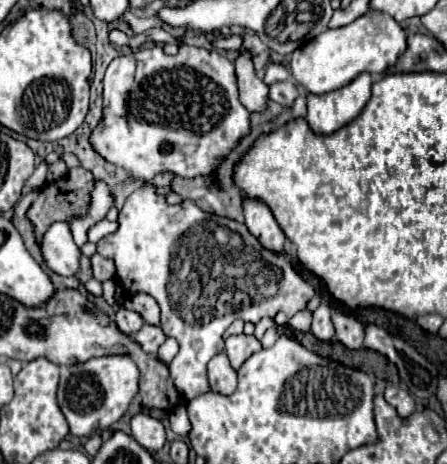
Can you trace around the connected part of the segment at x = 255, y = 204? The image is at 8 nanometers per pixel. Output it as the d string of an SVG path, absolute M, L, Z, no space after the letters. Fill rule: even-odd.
M244 195L242 209L244 209L244 217L246 217L246 227L250 229L250 233L266 249L280 253L286 237L284 237L284 231L280 229L280 225L276 223L272 211L268 209L268 205L262 203L260 199L252 199L252 197Z

